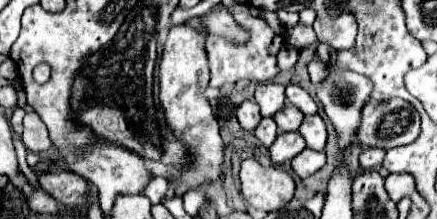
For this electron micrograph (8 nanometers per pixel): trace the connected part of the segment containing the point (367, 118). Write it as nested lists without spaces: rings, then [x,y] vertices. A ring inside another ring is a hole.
[[[368,98],[366,104],[362,106],[362,120],[360,120],[360,126],[356,128],[356,140],[362,146],[390,150],[390,148],[414,142],[418,138],[418,134],[420,134],[420,116],[412,108],[410,102],[406,102],[402,98],[376,102],[376,100]]]

